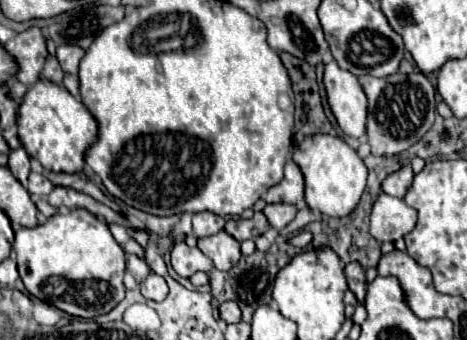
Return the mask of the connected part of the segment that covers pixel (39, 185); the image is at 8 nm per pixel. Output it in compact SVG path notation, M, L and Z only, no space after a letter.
M31 172L27 190L29 190L31 196L35 196L35 198L47 198L47 196L51 194L51 190L53 190L53 184L47 180L47 176L43 176L43 174L39 174L39 172Z

